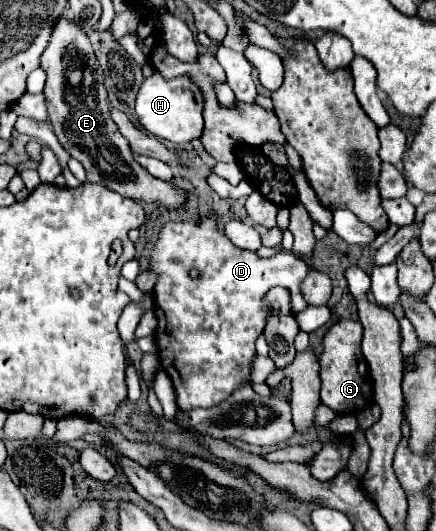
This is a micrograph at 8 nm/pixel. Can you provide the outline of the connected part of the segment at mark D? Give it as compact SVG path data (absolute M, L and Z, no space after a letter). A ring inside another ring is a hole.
M203 219L199 223L193 221L165 223L151 251L149 271L157 275L153 301L155 301L155 317L159 321L155 329L159 361L165 373L169 375L169 379L173 381L177 407L183 411L197 409L197 407L213 407L215 403L227 399L227 395L231 395L231 391L235 391L239 383L249 379L251 359L255 355L255 339L261 335L267 319L273 315L273 307L265 301L265 293L271 287L279 285L291 293L293 315L307 307L307 303L303 303L303 295L299 295L299 287L309 271L309 265L303 259L295 257L289 251L279 251L269 259L263 259L253 251L243 251L235 247L223 231L219 231L215 219ZM191 269L201 271L199 279L189 277ZM169 307L189 307L189 311L195 315L195 329L183 313Z

